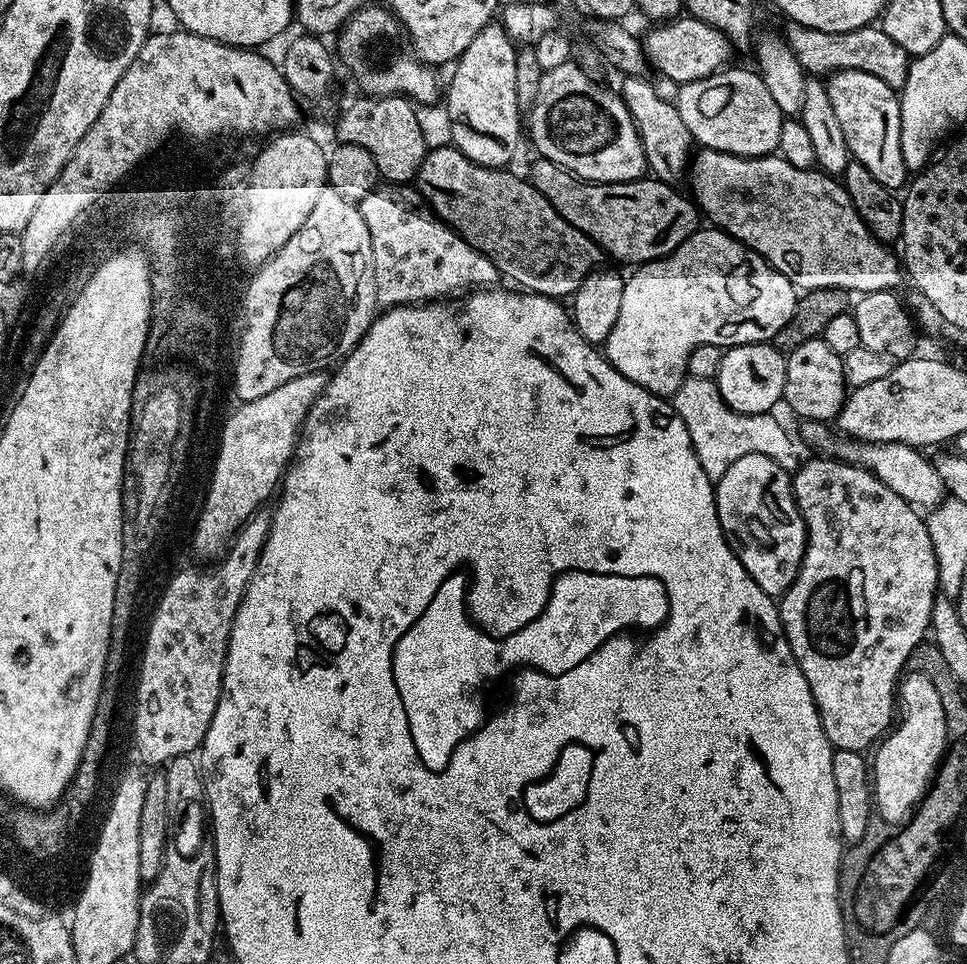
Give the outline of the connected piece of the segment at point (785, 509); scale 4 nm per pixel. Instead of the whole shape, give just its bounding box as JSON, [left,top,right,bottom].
[715,454,808,598]

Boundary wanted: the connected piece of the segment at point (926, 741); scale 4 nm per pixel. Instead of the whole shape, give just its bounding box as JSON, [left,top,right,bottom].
[874,672,949,826]

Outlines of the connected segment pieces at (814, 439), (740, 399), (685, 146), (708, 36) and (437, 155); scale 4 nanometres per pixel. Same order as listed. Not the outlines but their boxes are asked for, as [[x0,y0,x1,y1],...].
[[800,421,945,510],[715,343,788,414],[618,74,694,186],[643,14,734,84],[414,146,601,299]]

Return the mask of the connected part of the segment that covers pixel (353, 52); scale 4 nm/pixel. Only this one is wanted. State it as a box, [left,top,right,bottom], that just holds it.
[334,6,442,106]

